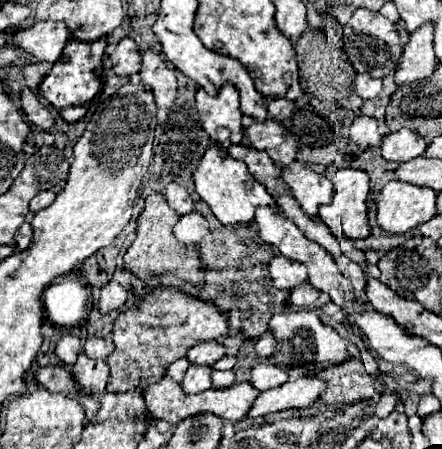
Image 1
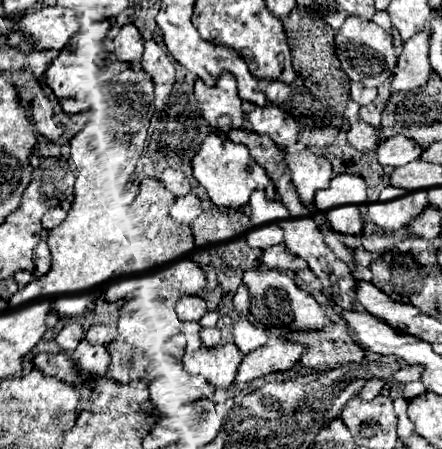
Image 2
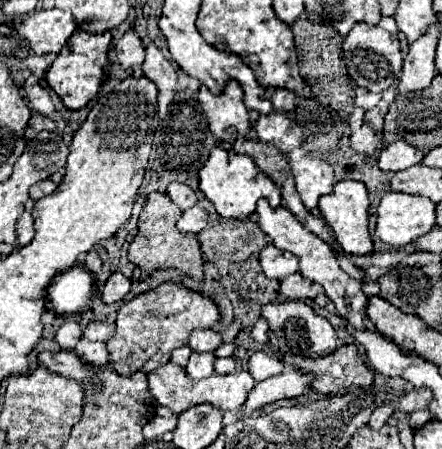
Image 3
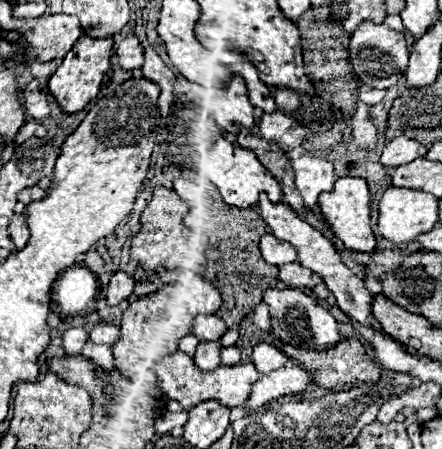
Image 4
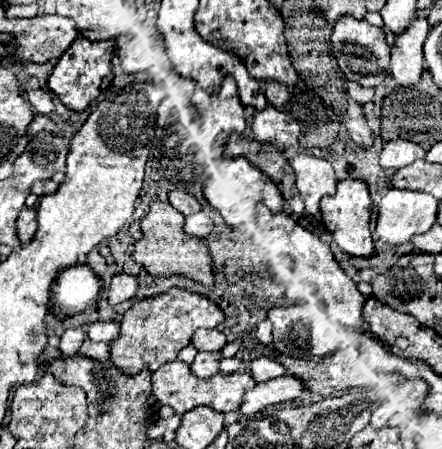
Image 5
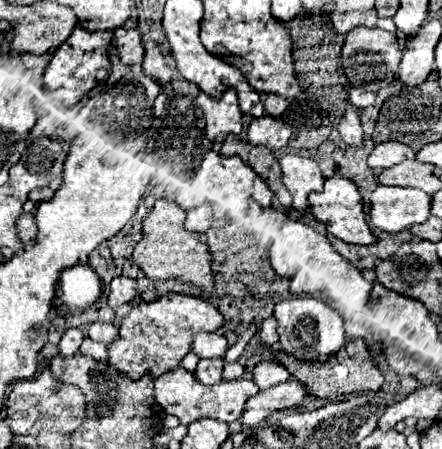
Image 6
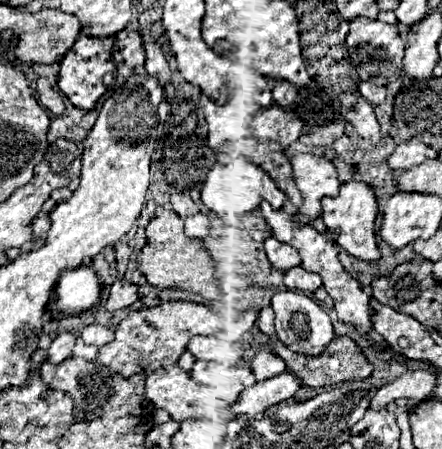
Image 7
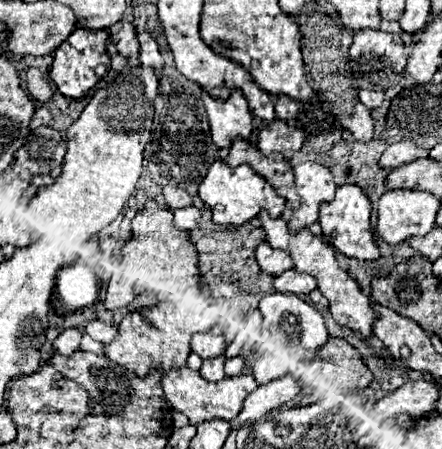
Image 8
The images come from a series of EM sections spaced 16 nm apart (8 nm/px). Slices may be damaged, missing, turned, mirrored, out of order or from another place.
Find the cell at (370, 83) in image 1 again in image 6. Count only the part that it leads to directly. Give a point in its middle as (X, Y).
(362, 99)

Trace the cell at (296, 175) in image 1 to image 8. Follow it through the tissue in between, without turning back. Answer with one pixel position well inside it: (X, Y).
(315, 184)

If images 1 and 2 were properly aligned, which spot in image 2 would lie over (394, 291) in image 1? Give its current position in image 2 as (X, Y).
(388, 295)

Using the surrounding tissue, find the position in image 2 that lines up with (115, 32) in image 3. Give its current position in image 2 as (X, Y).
(114, 22)

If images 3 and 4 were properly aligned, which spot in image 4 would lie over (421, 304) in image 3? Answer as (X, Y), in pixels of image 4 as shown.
(425, 303)

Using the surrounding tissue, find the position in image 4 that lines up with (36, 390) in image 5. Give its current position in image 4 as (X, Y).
(39, 389)

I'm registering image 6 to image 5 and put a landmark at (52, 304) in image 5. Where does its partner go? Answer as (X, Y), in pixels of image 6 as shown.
(55, 302)

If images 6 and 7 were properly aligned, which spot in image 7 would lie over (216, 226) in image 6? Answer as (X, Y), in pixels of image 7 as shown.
(215, 233)

